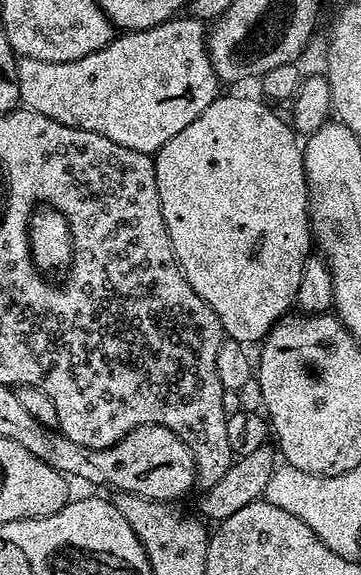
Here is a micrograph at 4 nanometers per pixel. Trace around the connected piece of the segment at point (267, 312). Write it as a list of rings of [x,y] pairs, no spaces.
[[[228,94],[216,97],[192,123],[185,125],[185,129],[177,133],[177,137],[165,141],[160,151],[154,152],[153,155],[161,213],[179,267],[183,270],[183,275],[189,281],[189,285],[193,285],[197,297],[201,297],[201,301],[205,301],[205,305],[209,305],[209,309],[217,313],[223,326],[224,336],[244,345],[262,344],[268,333],[275,328],[276,323],[296,306],[295,298],[299,292],[303,270],[313,251],[307,201],[307,174],[303,168],[303,148],[290,122],[284,116],[282,119],[277,112],[270,111],[266,106],[270,107],[263,101],[240,101]]]

